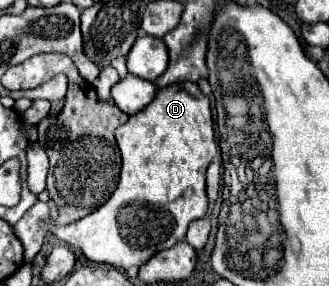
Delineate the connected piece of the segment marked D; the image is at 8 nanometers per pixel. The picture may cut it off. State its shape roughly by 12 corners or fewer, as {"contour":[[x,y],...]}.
{"contour":[[197,83],[163,87],[115,131],[109,201],[43,227],[129,269],[207,213],[217,155]]}

